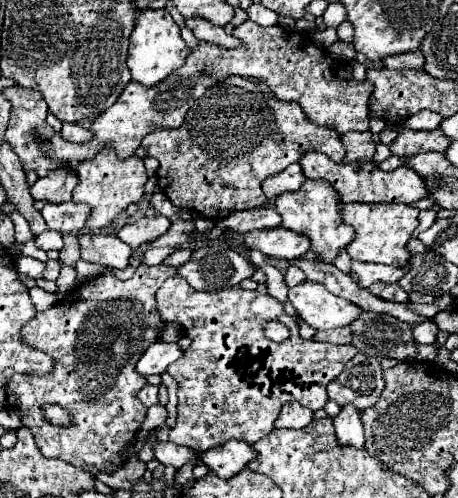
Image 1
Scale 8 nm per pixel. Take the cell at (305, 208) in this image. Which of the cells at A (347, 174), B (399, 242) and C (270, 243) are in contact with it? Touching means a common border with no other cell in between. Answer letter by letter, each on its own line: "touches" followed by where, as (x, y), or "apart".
A: touches (330, 184)
B: touches (347, 224)
C: touches (299, 233)

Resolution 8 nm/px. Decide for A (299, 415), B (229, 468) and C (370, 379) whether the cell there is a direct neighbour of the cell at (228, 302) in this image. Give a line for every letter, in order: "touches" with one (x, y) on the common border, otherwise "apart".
A: touches (289, 401)
B: touches (226, 442)
C: touches (338, 375)

